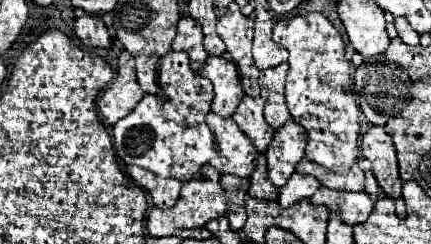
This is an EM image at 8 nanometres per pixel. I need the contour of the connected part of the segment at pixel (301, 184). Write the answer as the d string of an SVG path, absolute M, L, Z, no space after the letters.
M294 173L288 183L284 187L280 187L280 195L278 195L278 203L282 207L290 207L294 203L298 203L300 199L308 199L314 195L314 191L320 187L318 179L312 175L300 175Z

